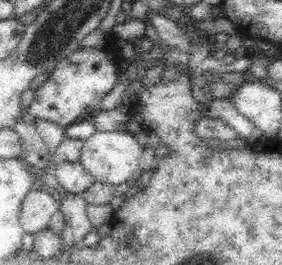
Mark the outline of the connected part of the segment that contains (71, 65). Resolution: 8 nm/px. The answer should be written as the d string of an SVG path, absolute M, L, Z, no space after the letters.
M115 40L104 47L80 47L64 61L56 63L51 75L34 90L30 106L26 109L34 120L51 121L60 127L74 123L84 111L99 109L103 97L112 91L118 77L118 61L121 57L114 48Z

